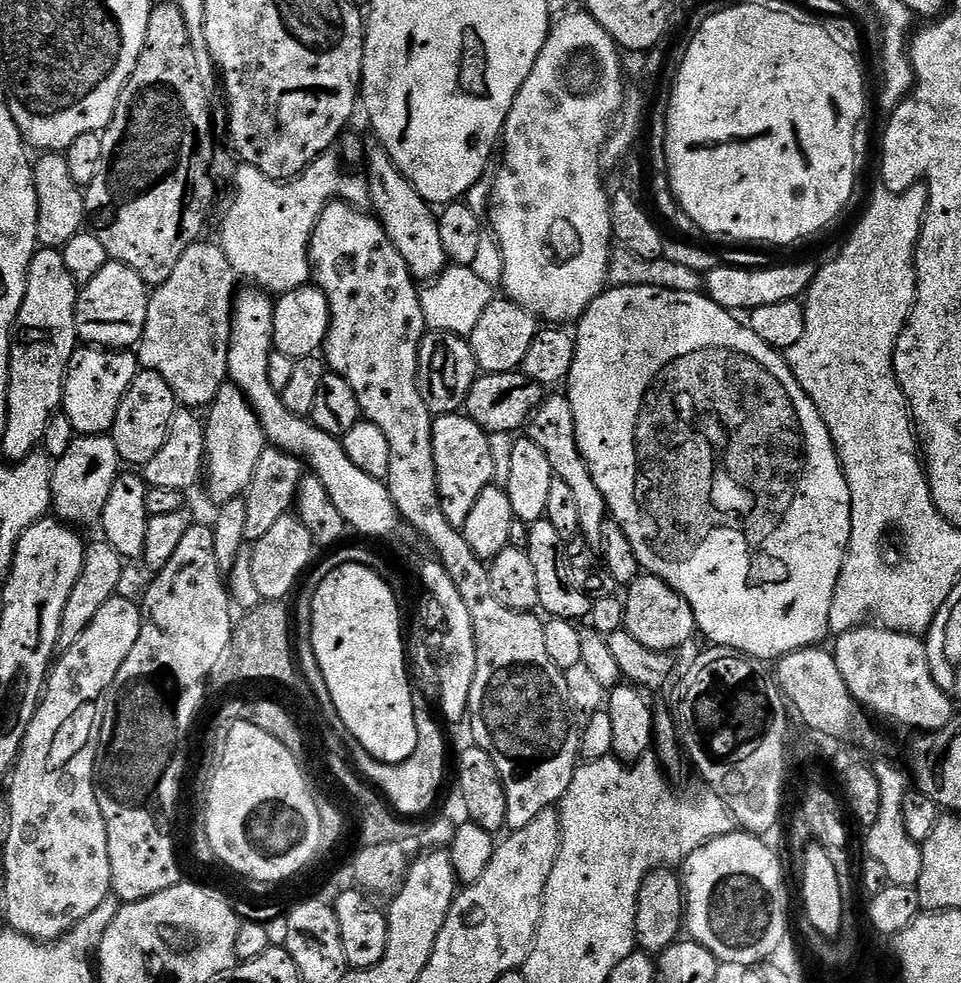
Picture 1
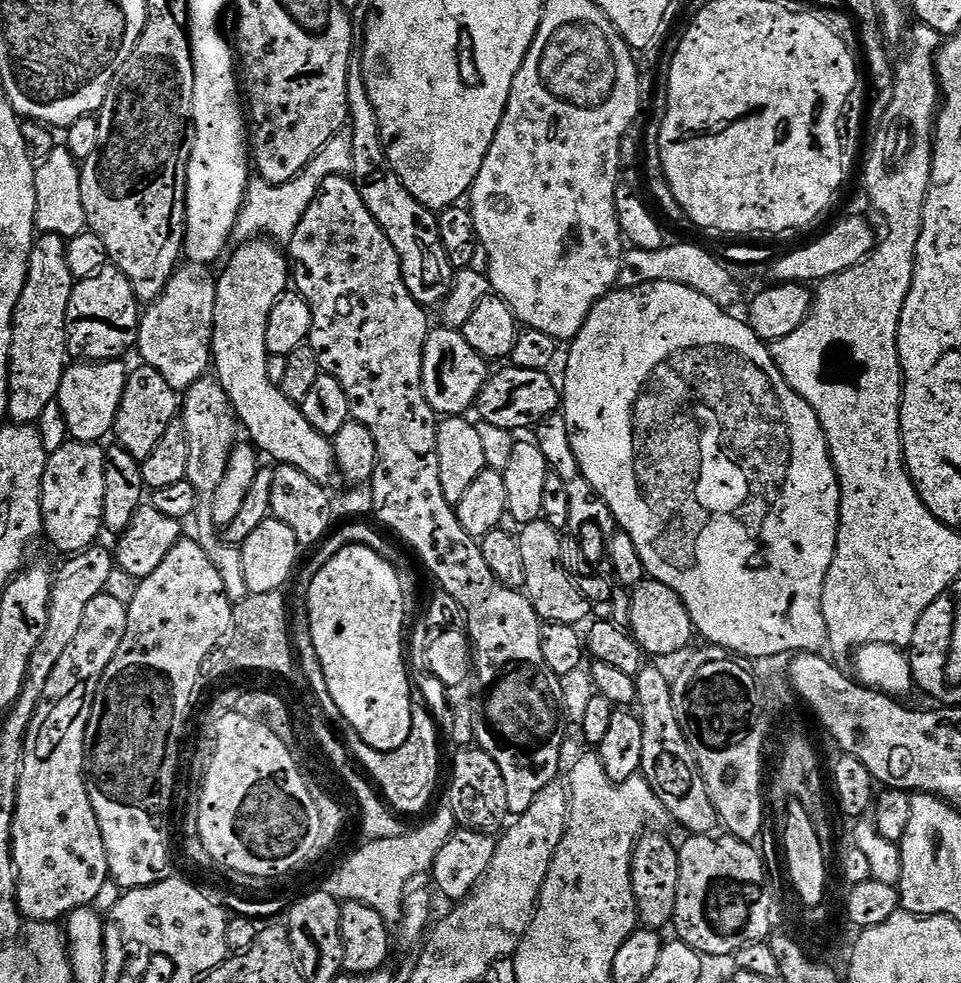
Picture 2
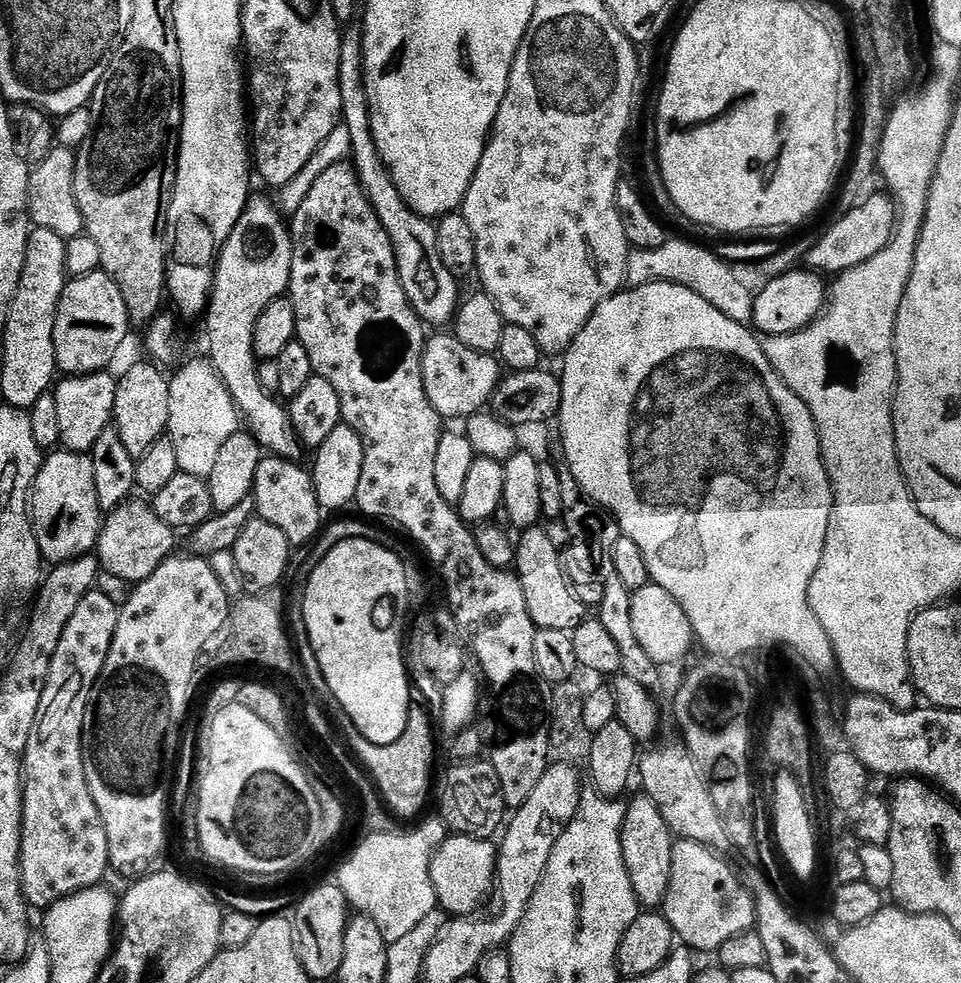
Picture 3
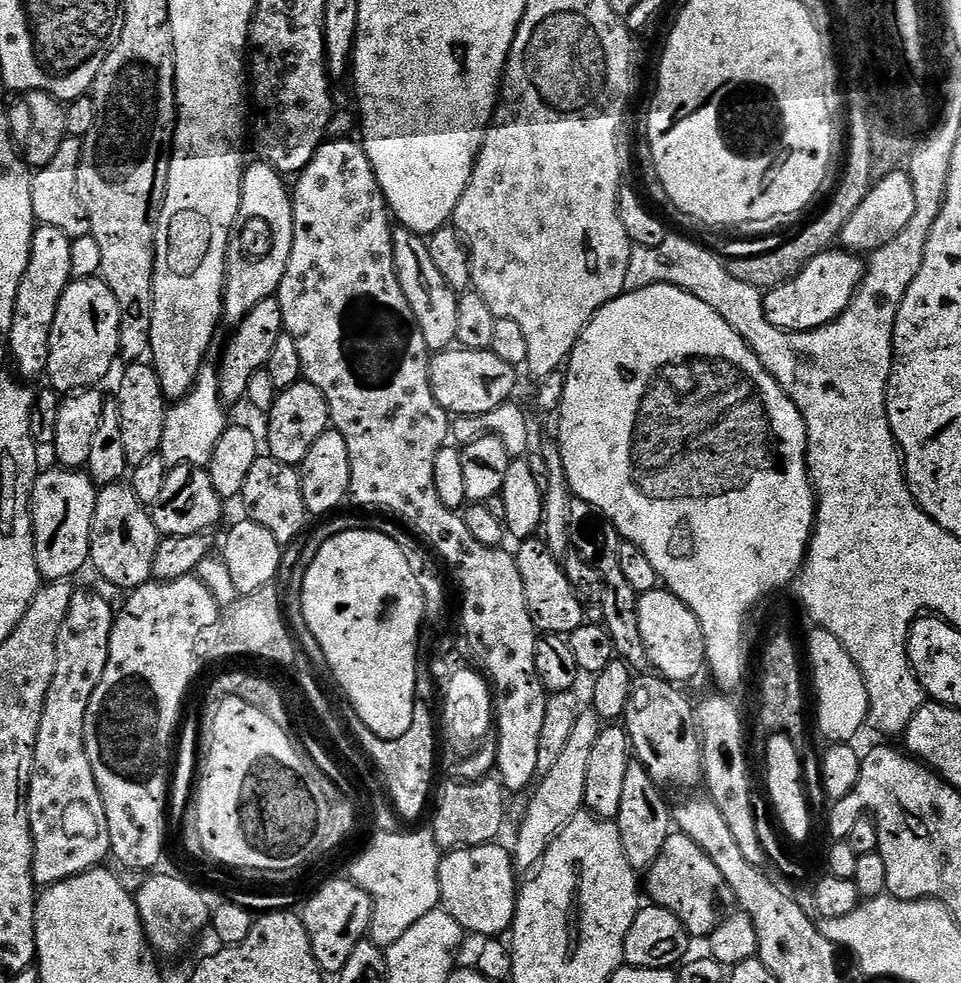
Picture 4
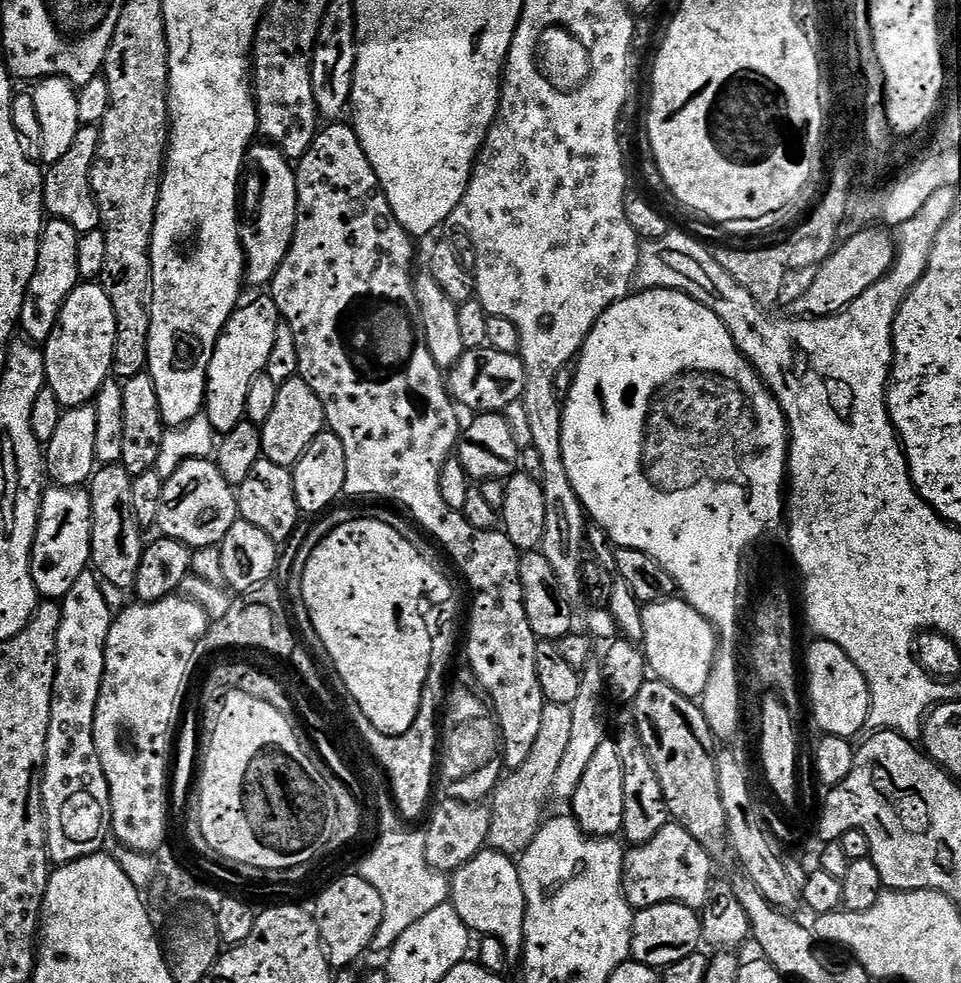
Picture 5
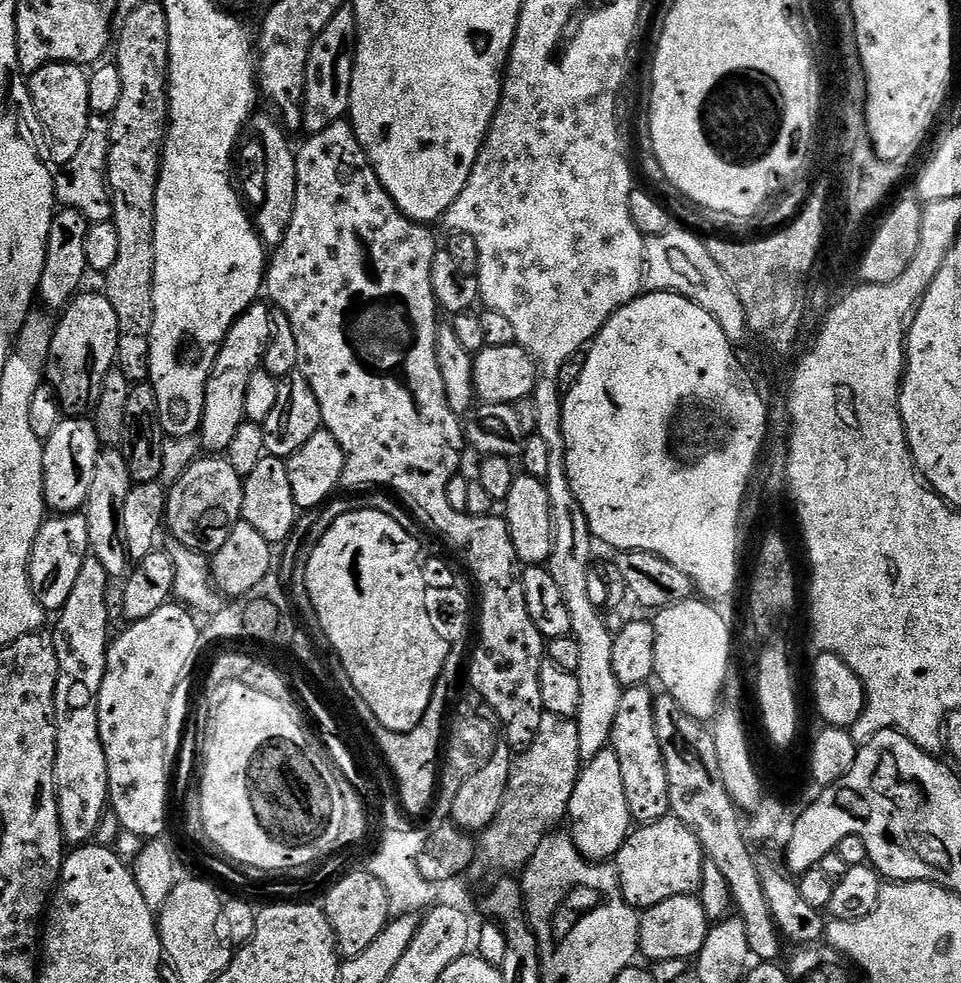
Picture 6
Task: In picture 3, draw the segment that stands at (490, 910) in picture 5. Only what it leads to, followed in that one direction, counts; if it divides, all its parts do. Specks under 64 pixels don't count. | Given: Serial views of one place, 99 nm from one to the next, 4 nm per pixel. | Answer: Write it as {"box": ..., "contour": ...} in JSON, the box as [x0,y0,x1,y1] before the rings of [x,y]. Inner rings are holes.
{"box":[430,835,498,918],"contour":[[[449,835],[433,856],[430,879],[437,892],[441,909],[452,918],[472,918],[488,899],[493,899],[498,888],[496,857],[498,848],[492,840],[479,840],[473,836]]]}

